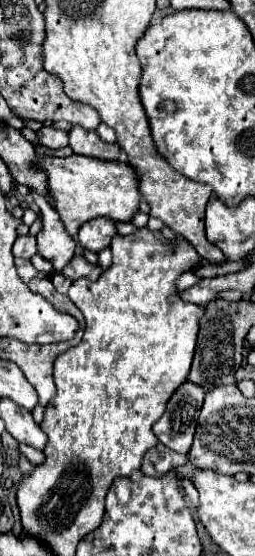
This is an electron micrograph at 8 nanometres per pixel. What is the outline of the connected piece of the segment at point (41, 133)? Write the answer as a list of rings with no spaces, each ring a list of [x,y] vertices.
[[[51,127],[39,129],[37,137],[39,137],[39,143],[45,145],[45,147],[49,147],[49,149],[59,149],[59,147],[67,145],[67,133],[51,129]]]

